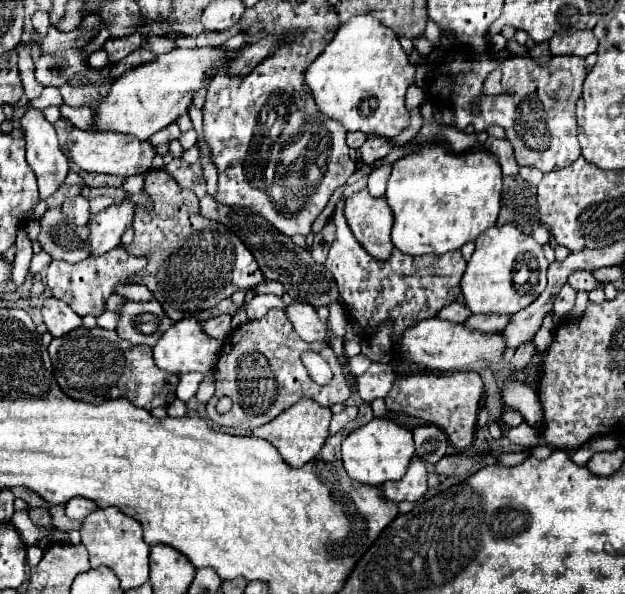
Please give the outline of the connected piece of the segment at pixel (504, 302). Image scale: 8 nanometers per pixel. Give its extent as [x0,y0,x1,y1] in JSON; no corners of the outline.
[462,224,548,314]

